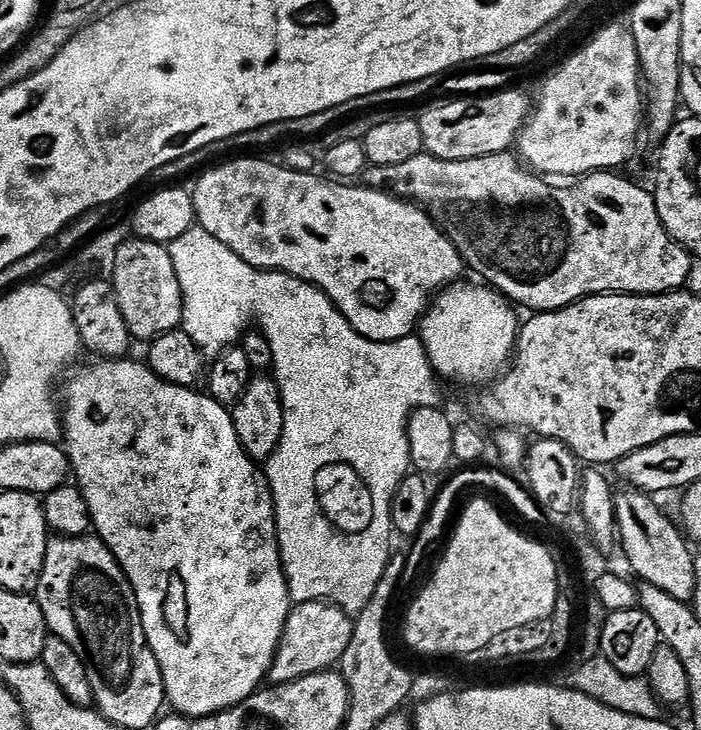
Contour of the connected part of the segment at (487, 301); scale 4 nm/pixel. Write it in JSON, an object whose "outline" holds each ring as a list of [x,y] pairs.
{"outline":[[[456,282],[443,289],[420,317],[418,335],[437,377],[484,386],[497,379],[511,361],[518,319],[517,309],[505,297],[491,287],[476,284]]]}

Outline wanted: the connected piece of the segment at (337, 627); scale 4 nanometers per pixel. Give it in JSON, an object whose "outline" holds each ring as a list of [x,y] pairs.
{"outline":[[[311,600],[289,607],[286,624],[268,670],[267,683],[289,684],[298,678],[306,678],[306,674],[335,669],[342,654],[346,654],[346,646],[350,646],[353,623],[349,613],[326,600]]]}

